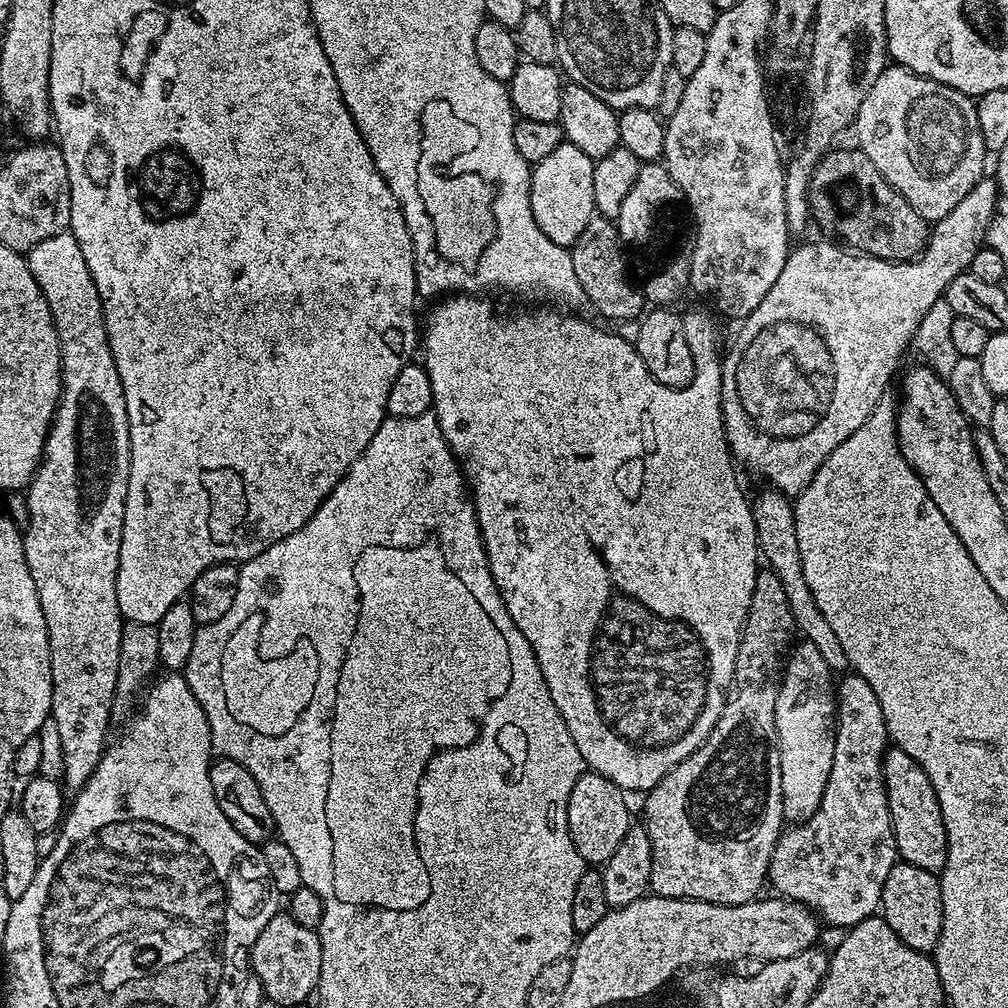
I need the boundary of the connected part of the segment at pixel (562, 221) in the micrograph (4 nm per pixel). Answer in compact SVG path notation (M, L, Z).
M563 142L532 168L530 182L530 210L538 230L558 246L571 249L578 242L582 230L597 215L594 206L594 161L578 146Z

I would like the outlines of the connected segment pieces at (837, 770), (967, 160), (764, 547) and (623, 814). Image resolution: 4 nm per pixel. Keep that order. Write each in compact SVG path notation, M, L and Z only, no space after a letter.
M848 674L844 680L835 685L836 690L836 741L834 742L834 762L830 766L830 778L826 782L826 794L822 796L822 802L814 815L807 820L781 831L780 841L776 844L776 849L772 855L772 861L768 867L768 880L777 888L779 895L785 900L797 900L800 904L806 905L816 913L817 917L825 925L849 929L856 924L862 923L865 918L873 915L880 908L882 898L882 886L886 882L886 874L898 863L898 853L896 851L896 839L892 833L892 819L890 818L890 806L886 798L886 786L884 785L884 754L890 747L888 739L888 727L886 718L882 718L882 706L878 706L878 697L874 695L874 690L870 690L870 682L866 678L855 674Z
M886 66L882 70L882 74L878 74L874 86L870 86L870 94L866 94L866 98L862 98L862 106L856 115L855 132L857 140L855 143L860 151L866 154L866 158L870 158L870 162L874 162L874 166L878 166L878 170L886 178L888 185L894 190L898 190L898 194L902 194L906 198L906 202L910 202L910 206L914 206L914 210L918 210L920 217L929 222L946 218L946 214L950 214L950 210L954 210L954 206L958 206L958 202L962 202L962 198L966 198L966 194L970 194L970 190L974 190L976 183L985 175L984 159L986 159L986 153L982 134L978 130L978 114L973 97L954 90L942 82L934 82L930 78L914 74L908 68Z
M765 487L765 492L760 492L751 501L752 517L756 527L756 543L762 553L767 567L775 573L786 590L786 600L792 607L792 617L796 623L796 631L807 643L813 644L822 654L826 666L833 673L844 674L849 671L850 665L846 658L846 650L842 650L842 642L834 635L830 622L826 622L826 614L818 610L818 602L814 602L814 594L810 594L810 586L806 586L806 574L802 574L802 554L798 550L798 530L796 529L796 509L793 501L784 493L775 488Z
M586 770L579 776L567 803L567 826L575 850L587 865L602 866L632 825L624 790L604 775Z

